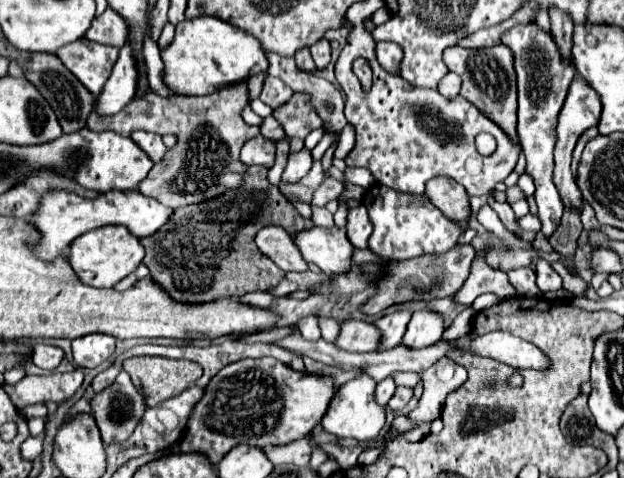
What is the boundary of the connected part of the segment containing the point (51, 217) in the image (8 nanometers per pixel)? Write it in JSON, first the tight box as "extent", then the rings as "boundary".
{"extent":[31,191,173,259],"boundary":[[[53,191],[43,197],[39,211],[31,221],[41,231],[41,241],[37,243],[35,253],[39,259],[55,259],[57,255],[63,253],[65,247],[69,247],[69,243],[75,237],[103,225],[125,225],[135,237],[143,239],[159,231],[171,219],[171,215],[173,215],[171,207],[165,207],[163,203],[143,195],[141,191],[109,191],[109,193],[101,193],[93,201],[81,199],[73,193]]]}

